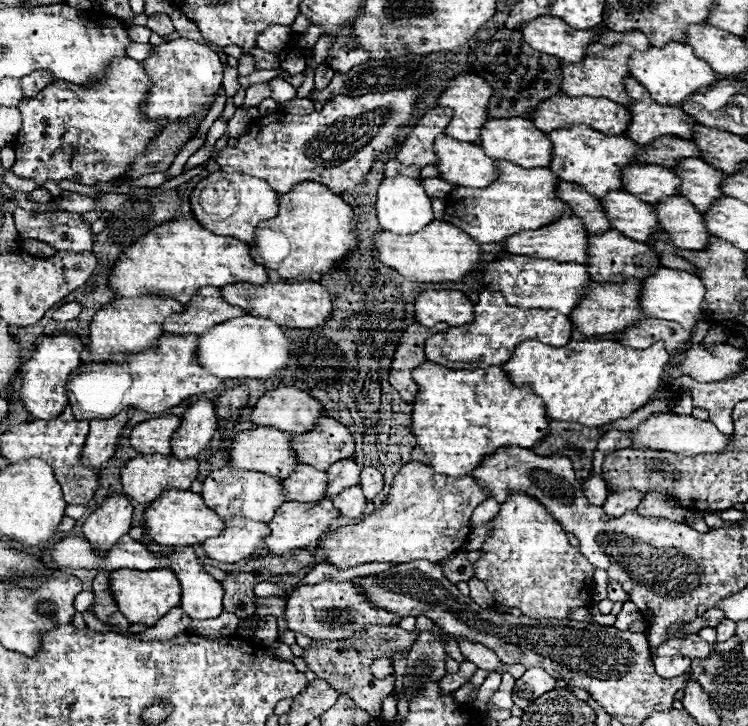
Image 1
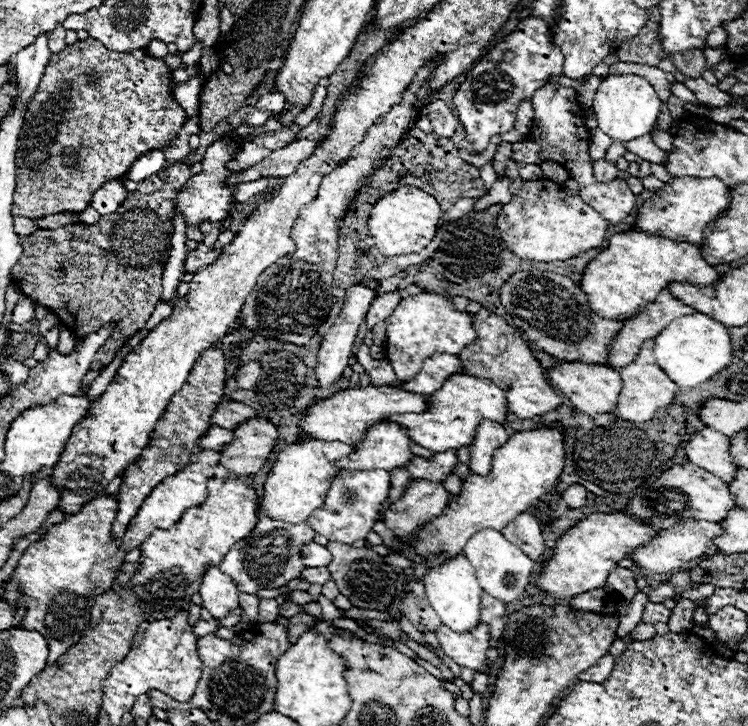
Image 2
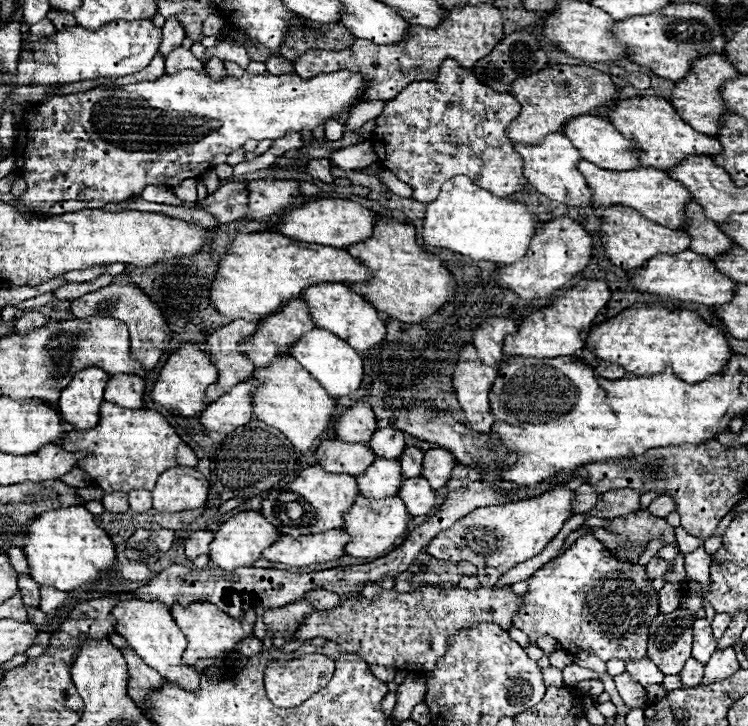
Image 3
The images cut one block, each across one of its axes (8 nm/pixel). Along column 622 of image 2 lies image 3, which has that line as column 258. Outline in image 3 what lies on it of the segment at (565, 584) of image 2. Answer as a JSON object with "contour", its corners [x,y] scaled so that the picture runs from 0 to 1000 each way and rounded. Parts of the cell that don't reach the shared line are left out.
{"contour":[[[321,705],[307,711],[302,719],[291,725],[291,730],[286,733],[286,744],[281,749],[278,766],[289,780],[299,782],[302,788],[310,788],[321,780],[334,780],[340,771],[348,769],[348,760],[361,749],[366,749],[372,741],[374,741],[374,733],[369,733],[369,727],[364,727],[364,722],[353,716],[353,711],[348,711],[345,705]]]}

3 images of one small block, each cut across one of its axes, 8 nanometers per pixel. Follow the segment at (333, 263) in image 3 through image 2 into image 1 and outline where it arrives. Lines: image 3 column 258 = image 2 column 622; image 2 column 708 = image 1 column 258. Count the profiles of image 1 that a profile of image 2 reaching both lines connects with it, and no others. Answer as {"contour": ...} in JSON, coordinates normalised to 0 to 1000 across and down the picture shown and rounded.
{"contour":[[[238,298],[235,303],[225,303],[225,309],[203,314],[203,320],[195,320],[187,331],[174,336],[168,347],[160,347],[160,358],[144,380],[144,394],[155,408],[174,410],[211,405],[249,419],[270,394],[297,397],[313,388],[358,388],[356,369],[342,364],[332,344],[334,339],[324,331],[278,320],[259,303],[259,298]]]}

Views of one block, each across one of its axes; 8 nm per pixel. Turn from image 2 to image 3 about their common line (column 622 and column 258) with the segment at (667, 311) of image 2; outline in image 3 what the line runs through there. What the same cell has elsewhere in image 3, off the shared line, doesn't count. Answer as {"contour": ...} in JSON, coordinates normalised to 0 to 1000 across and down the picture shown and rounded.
{"contour":[[[388,413],[366,435],[348,441],[345,449],[348,452],[321,474],[321,488],[337,496],[340,504],[358,504],[372,485],[382,485],[406,457],[422,452],[404,413]]]}

